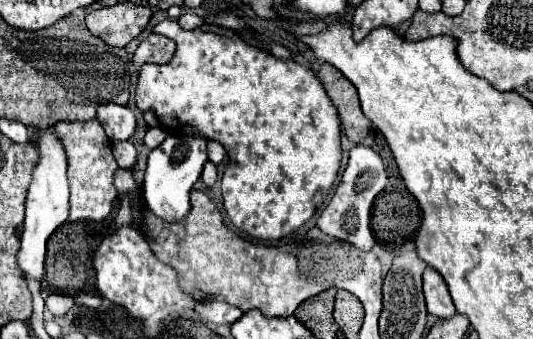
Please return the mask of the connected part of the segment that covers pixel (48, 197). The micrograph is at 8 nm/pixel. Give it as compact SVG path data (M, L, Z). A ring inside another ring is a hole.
M49 130L41 136L39 142L39 164L33 170L33 180L27 192L27 208L25 208L25 224L21 234L21 246L17 252L17 266L23 278L31 278L41 282L43 280L43 260L45 260L45 246L49 236L67 222L69 218L69 184L67 184L67 158L63 154L63 146Z

